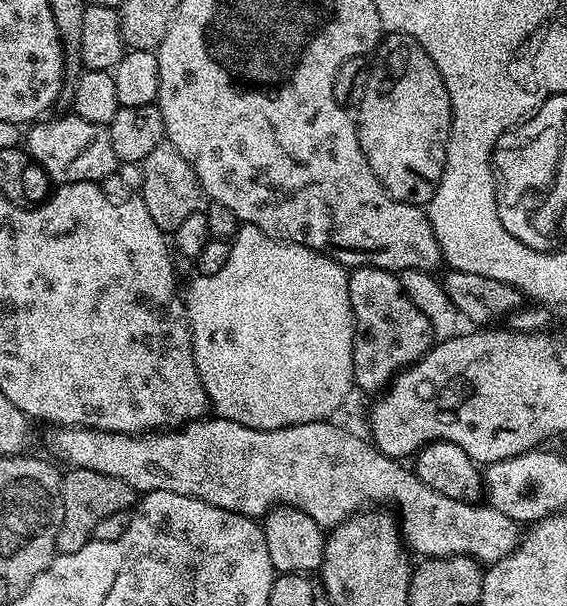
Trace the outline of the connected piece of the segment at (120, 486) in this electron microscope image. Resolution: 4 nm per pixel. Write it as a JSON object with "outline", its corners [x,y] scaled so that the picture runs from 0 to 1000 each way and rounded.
{"outline":[[[123,772],[109,785],[109,823],[113,825],[113,858],[106,858],[106,878],[99,884],[102,914],[141,911],[157,898],[169,878],[169,865],[203,845],[229,842],[240,828],[240,812],[219,792],[190,785],[183,779]]]}

